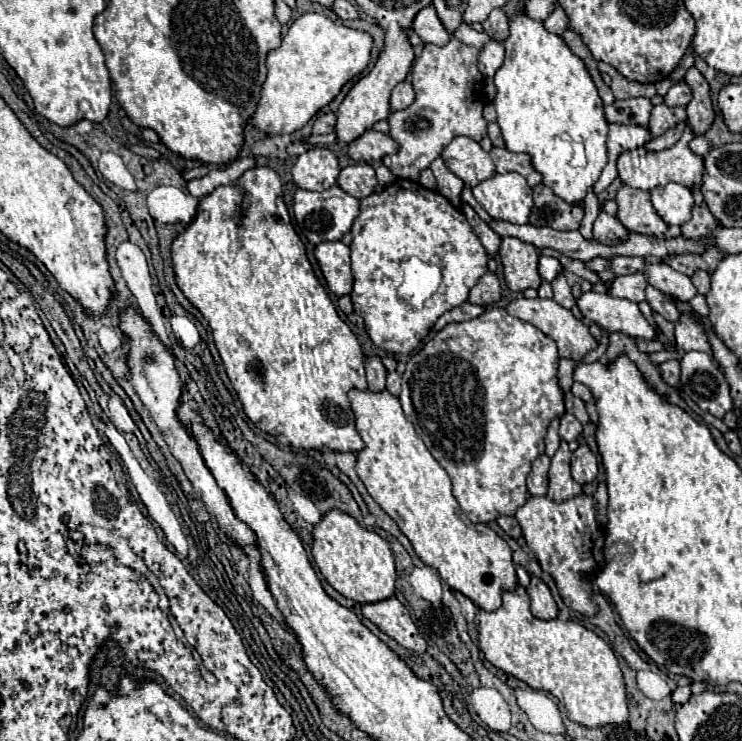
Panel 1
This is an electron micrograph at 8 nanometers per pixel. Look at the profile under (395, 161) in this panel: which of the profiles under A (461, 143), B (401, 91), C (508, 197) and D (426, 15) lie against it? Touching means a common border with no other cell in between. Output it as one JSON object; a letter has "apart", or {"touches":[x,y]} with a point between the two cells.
{"A":{"touches":[454,137]},"B":{"touches":[412,101]},"C":"apart","D":{"touches":[437,44]}}

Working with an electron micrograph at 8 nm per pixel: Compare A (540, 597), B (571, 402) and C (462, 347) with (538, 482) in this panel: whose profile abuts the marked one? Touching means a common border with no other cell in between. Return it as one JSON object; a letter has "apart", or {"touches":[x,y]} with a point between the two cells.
{"A":"apart","B":"apart","C":{"touches":[529,472]}}

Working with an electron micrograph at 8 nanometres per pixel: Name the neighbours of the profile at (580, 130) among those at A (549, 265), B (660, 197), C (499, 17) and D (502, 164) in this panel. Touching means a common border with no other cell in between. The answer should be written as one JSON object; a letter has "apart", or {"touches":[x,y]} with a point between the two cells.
{"A":"apart","B":"apart","C":{"touches":[508,31]},"D":{"touches":[529,159]}}

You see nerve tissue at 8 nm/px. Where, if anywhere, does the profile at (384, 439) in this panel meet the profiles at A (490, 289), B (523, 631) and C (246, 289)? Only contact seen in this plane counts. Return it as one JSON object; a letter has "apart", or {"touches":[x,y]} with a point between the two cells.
{"A":"apart","B":{"touches":[501,601]},"C":{"touches":[355,416]}}

